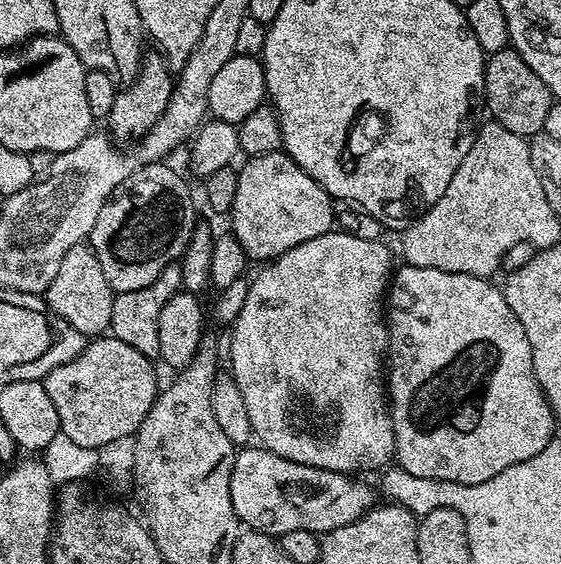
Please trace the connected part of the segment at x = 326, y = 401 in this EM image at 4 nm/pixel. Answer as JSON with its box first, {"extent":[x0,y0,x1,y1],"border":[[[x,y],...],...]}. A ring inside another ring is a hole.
{"extent":[230,229,394,537],"border":[[[334,229],[311,241],[303,241],[303,245],[295,245],[295,249],[272,260],[257,276],[252,276],[247,299],[231,329],[233,337],[231,339],[232,370],[230,370],[232,378],[241,391],[245,407],[247,407],[247,416],[253,426],[253,435],[257,439],[261,438],[262,445],[269,450],[238,450],[231,473],[231,505],[235,505],[238,520],[244,526],[246,523],[249,531],[260,531],[262,535],[270,537],[281,536],[281,503],[277,503],[277,467],[285,467],[285,459],[307,465],[305,475],[317,475],[317,467],[328,470],[325,479],[329,479],[329,487],[325,487],[325,491],[321,491],[321,495],[313,495],[313,507],[309,507],[309,479],[305,479],[305,483],[301,483],[301,491],[297,491],[297,475],[293,475],[293,467],[289,467],[289,487],[293,487],[293,491],[281,491],[281,495],[289,495],[289,503],[285,503],[285,507],[293,507],[293,499],[297,499],[297,495],[301,495],[301,499],[305,499],[305,515],[309,515],[309,511],[321,511],[321,515],[317,515],[317,519],[321,519],[321,533],[325,533],[325,519],[329,519],[329,523],[337,523],[337,471],[346,473],[373,471],[376,467],[384,468],[394,458],[393,416],[385,390],[385,362],[389,342],[385,298],[391,282],[391,266],[389,267],[389,251],[383,244],[384,242],[375,239],[355,237],[347,234],[346,231]]]}

